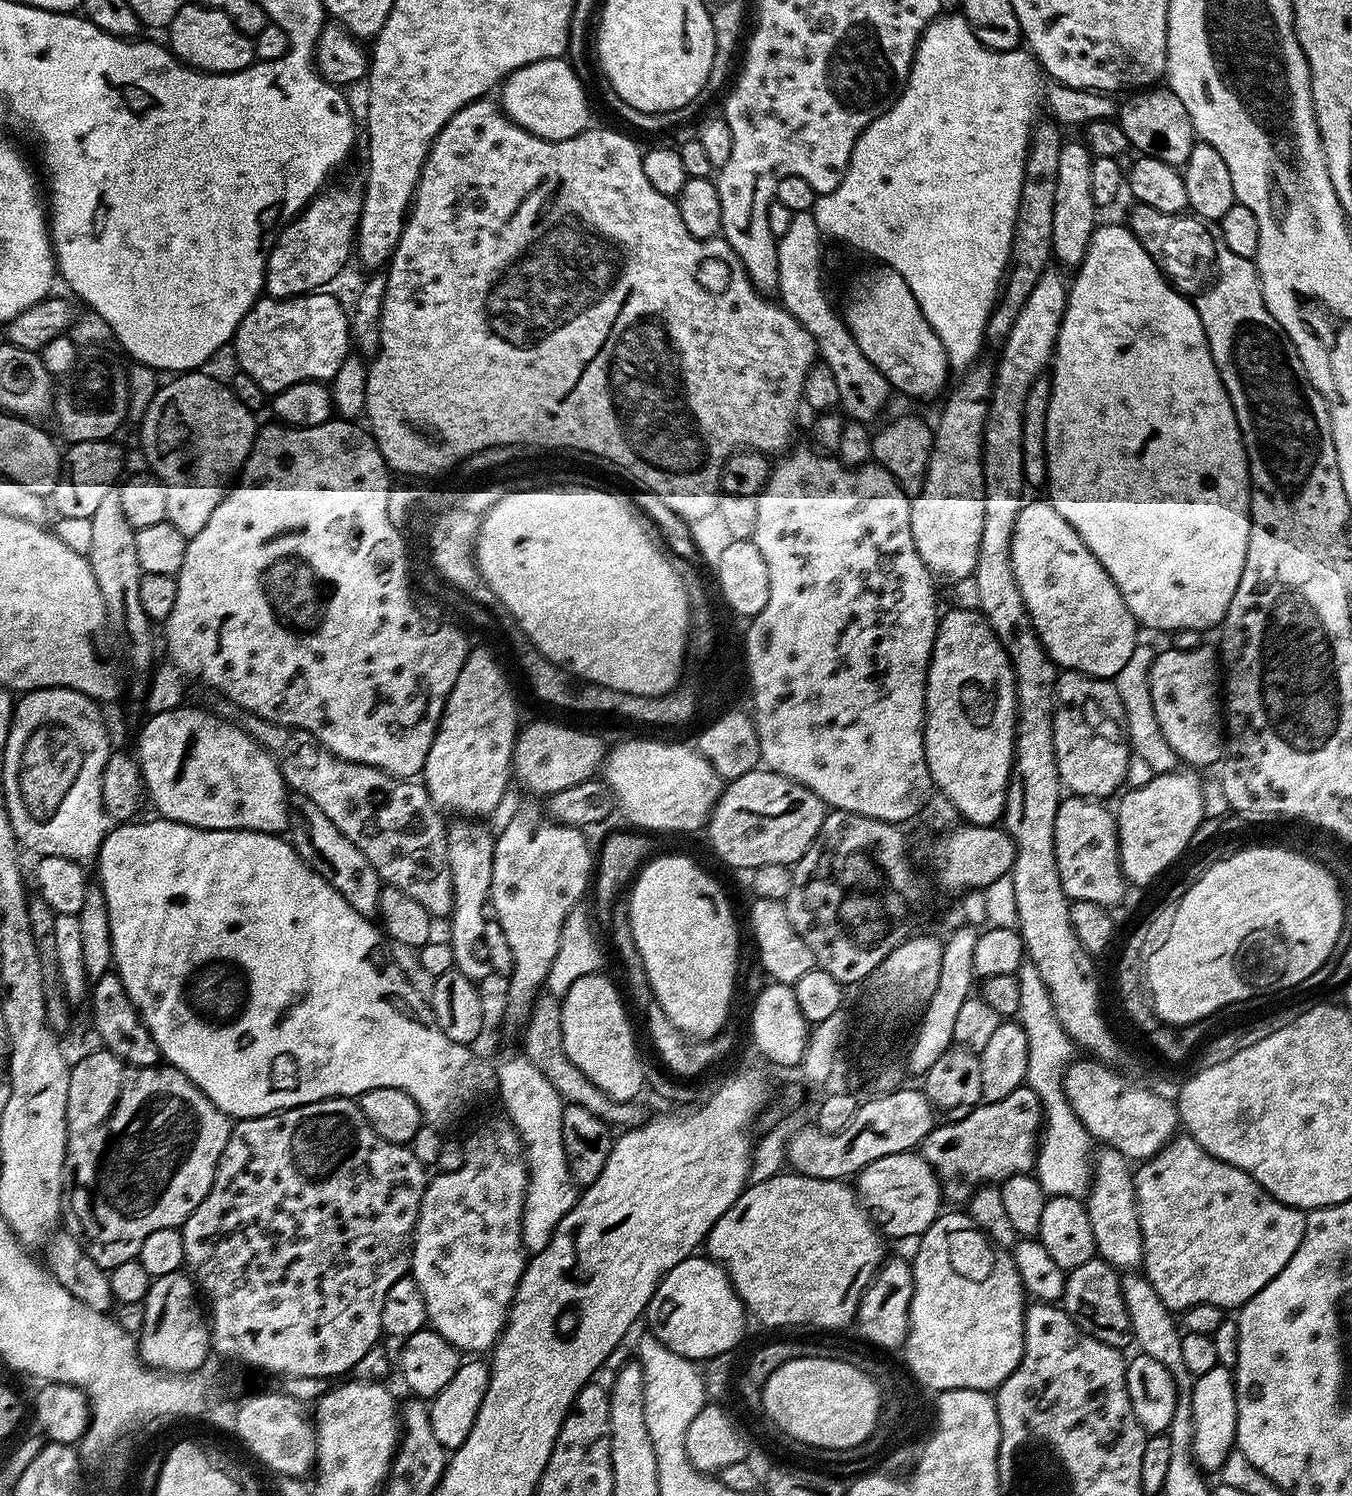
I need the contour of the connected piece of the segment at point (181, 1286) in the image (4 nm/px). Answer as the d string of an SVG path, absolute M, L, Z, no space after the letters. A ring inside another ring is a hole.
M183 1271L155 1277L142 1305L142 1330L138 1332L140 1359L150 1368L173 1375L191 1375L201 1371L212 1354L211 1327L196 1306L195 1281Z

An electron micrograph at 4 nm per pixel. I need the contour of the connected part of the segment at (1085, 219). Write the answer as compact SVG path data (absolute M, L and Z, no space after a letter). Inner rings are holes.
M1066 142L1058 154L1058 191L1054 193L1054 238L1052 255L1055 263L1078 266L1083 262L1090 238L1098 227L1098 209L1090 194L1090 166L1094 157L1083 142Z

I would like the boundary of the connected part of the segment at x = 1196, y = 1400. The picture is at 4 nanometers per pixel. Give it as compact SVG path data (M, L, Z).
M1217 1365L1193 1381L1191 1412L1194 1422L1192 1455L1203 1471L1217 1473L1235 1447L1237 1430L1235 1377L1227 1365Z

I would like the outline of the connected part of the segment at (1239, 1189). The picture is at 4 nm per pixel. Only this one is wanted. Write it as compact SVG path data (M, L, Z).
M1177 1134L1173 1136L1162 1151L1143 1161L1135 1169L1134 1177L1136 1202L1140 1214L1141 1236L1144 1239L1142 1272L1154 1286L1154 1290L1158 1290L1158 1298L1162 1298L1162 1302L1166 1302L1166 1306L1173 1314L1183 1313L1185 1308L1195 1304L1217 1304L1219 1308L1225 1310L1231 1310L1231 1308L1233 1310L1239 1309L1251 1296L1258 1294L1258 1290L1266 1287L1284 1269L1284 1264L1292 1257L1294 1250L1298 1250L1298 1246L1305 1236L1307 1215L1303 1209L1290 1207L1288 1204L1281 1202L1281 1200L1275 1200L1257 1180L1250 1178L1250 1174L1246 1174L1226 1162L1217 1160L1190 1135Z

